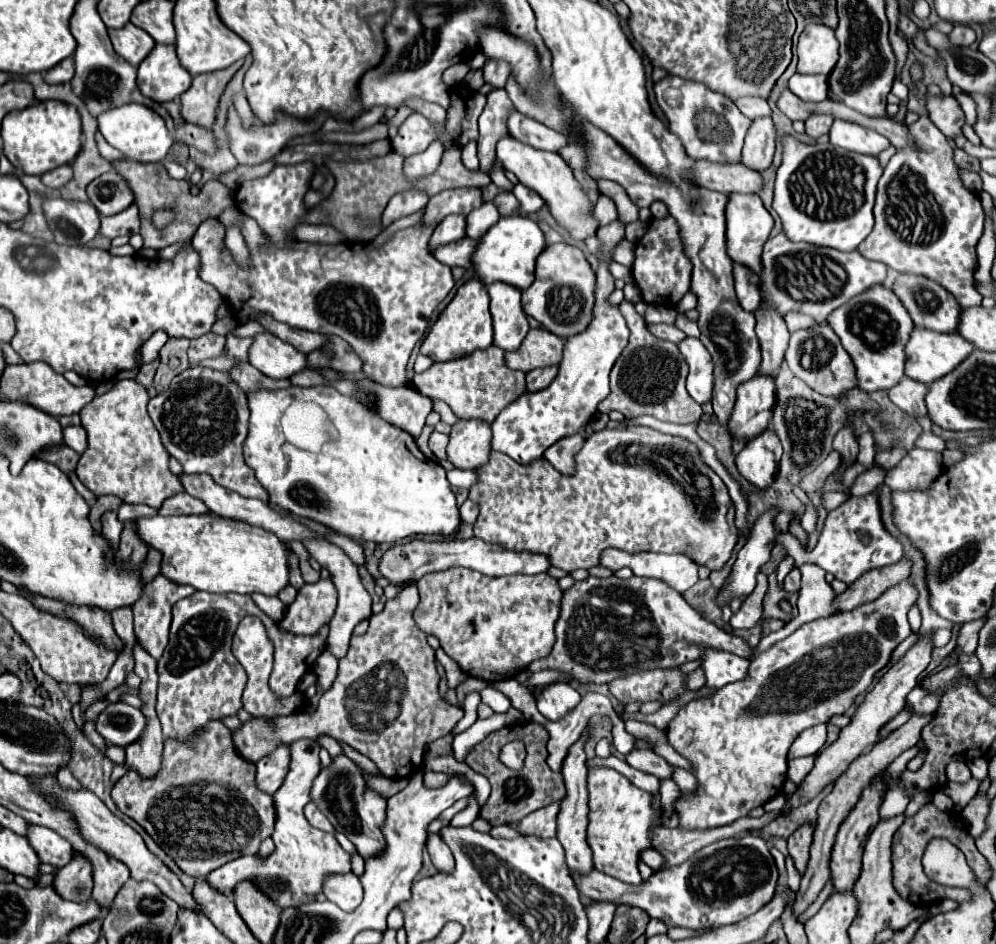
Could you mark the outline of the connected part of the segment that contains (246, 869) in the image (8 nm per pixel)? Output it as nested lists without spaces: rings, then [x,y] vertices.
[[[300,739],[290,745],[290,751],[292,751],[290,771],[284,779],[284,785],[274,793],[278,817],[272,839],[276,849],[266,859],[250,855],[214,869],[206,877],[206,883],[214,891],[222,895],[232,895],[234,887],[240,881],[252,881],[280,909],[288,909],[312,903],[316,895],[322,893],[322,885],[328,875],[350,873],[350,855],[340,847],[336,837],[332,833],[314,829],[304,817],[304,807],[310,803],[310,785],[314,783],[314,777],[320,773],[320,757],[318,757],[320,747],[312,739]]]

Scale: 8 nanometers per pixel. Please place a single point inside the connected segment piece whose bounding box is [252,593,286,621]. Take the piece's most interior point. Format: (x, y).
(272, 606)

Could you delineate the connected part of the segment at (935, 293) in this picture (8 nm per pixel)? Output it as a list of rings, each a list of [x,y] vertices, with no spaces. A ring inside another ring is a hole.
[[[900,273],[900,277],[896,279],[892,291],[896,293],[896,297],[902,301],[902,305],[910,313],[914,325],[928,327],[928,329],[938,331],[938,333],[954,333],[956,331],[962,307],[958,305],[958,301],[954,299],[954,295],[950,291],[946,291],[942,285],[930,281],[928,277],[922,277],[922,275]]]

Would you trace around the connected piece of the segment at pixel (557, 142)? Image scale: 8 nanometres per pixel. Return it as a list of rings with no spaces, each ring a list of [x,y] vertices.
[[[514,111],[508,119],[508,129],[514,139],[532,145],[534,149],[544,149],[544,151],[560,151],[566,145],[566,137],[560,133],[554,133],[546,125]]]

